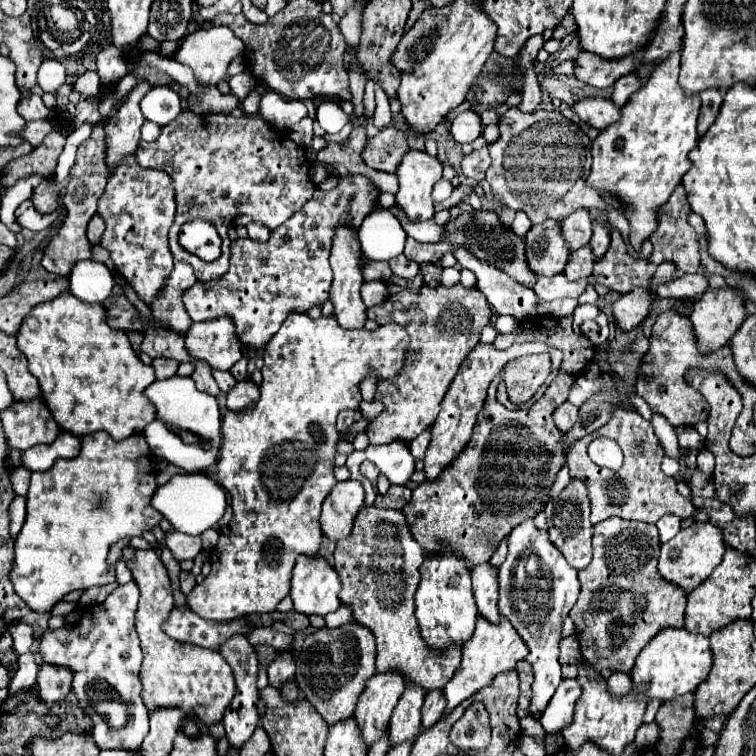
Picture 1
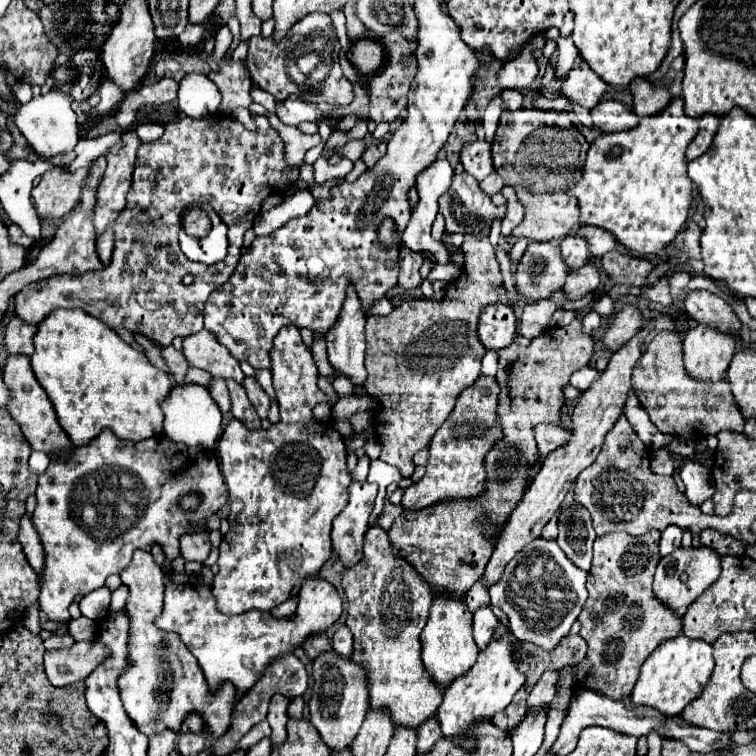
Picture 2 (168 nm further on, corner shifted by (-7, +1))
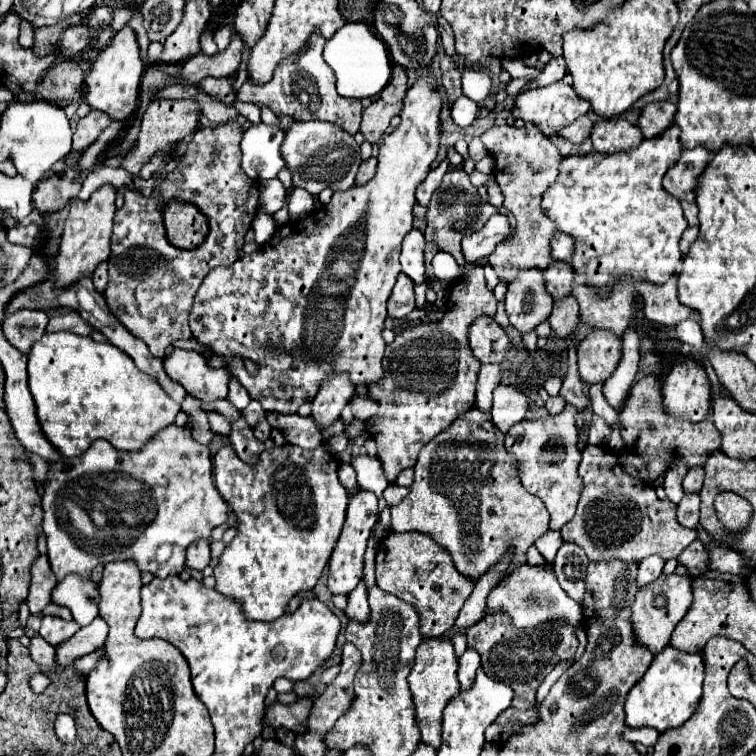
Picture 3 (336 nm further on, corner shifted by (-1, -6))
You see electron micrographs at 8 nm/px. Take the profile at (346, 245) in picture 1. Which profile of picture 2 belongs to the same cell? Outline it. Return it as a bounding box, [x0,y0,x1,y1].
[326,284,366,384]

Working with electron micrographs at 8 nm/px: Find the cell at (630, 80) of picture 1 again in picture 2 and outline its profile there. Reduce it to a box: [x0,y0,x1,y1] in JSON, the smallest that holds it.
[630,78,670,116]

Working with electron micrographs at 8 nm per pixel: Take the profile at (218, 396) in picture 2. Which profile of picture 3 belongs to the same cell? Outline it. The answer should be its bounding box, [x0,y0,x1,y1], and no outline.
[208,413,232,435]

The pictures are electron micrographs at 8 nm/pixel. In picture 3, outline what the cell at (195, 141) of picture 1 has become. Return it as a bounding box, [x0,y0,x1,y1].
[104,121,258,359]

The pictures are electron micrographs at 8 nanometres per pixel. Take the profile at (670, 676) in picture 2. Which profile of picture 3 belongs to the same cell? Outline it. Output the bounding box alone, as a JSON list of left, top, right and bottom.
[624,645,704,733]

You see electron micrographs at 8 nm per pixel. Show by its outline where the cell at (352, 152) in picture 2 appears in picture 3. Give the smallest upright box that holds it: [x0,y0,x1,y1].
[280,121,360,197]

